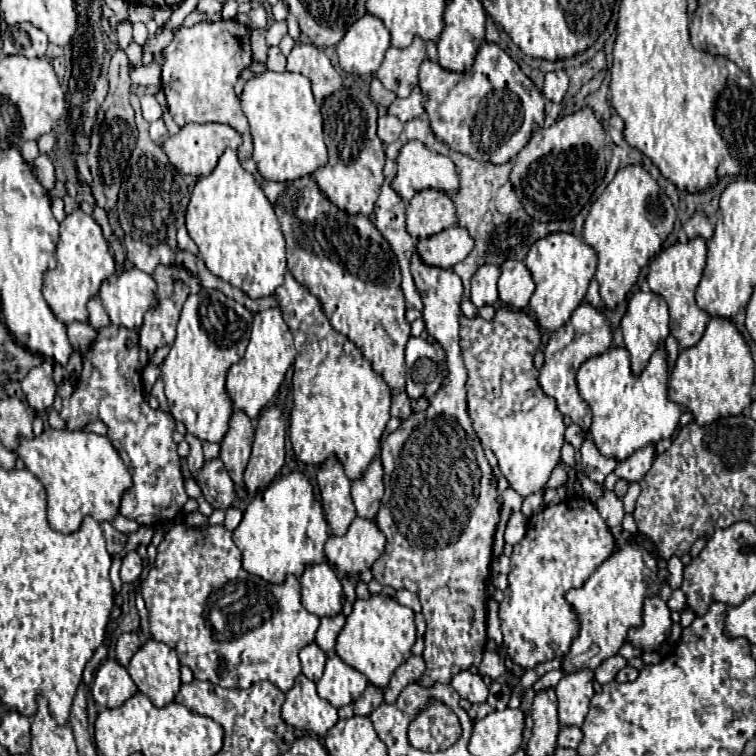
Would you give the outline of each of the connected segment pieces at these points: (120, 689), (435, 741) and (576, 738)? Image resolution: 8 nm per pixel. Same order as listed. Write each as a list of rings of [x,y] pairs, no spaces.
[[[109,658],[105,664],[101,664],[91,688],[95,702],[103,702],[107,708],[123,704],[135,692],[137,686],[131,680],[127,668],[121,666],[115,658]]]
[[[429,700],[417,718],[409,724],[409,744],[417,750],[439,752],[459,740],[461,724],[455,712],[439,700]]]
[[[565,726],[565,728],[561,728],[561,732],[559,732],[557,744],[559,744],[559,746],[565,746],[565,748],[577,748],[581,740],[583,740],[581,728],[577,728],[577,726]]]

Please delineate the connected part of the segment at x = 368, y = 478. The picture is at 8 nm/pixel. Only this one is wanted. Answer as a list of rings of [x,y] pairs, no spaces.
[[[375,456],[373,462],[361,474],[361,478],[353,480],[353,486],[351,486],[353,504],[357,508],[357,514],[363,518],[375,518],[381,506],[383,492],[385,492],[385,486],[383,486],[381,456]]]

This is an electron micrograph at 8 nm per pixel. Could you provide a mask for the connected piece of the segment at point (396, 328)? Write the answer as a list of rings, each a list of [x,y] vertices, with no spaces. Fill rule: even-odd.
[[[303,176],[299,180],[293,180],[293,182],[265,182],[263,184],[263,192],[267,194],[269,202],[273,204],[275,208],[275,214],[279,218],[279,224],[281,224],[281,230],[285,234],[285,242],[287,242],[287,268],[291,274],[295,274],[295,278],[299,278],[299,282],[303,282],[323,304],[323,310],[327,314],[327,318],[331,320],[333,328],[341,334],[345,334],[359,350],[361,354],[371,362],[371,368],[375,374],[379,374],[387,386],[391,388],[391,394],[399,394],[405,390],[405,356],[403,356],[403,350],[405,350],[405,344],[409,340],[409,322],[405,320],[405,296],[401,292],[401,268],[399,268],[399,262],[393,254],[393,260],[391,260],[391,246],[389,242],[381,236],[381,232],[377,230],[377,226],[371,222],[369,216],[363,216],[363,214],[347,214],[345,210],[339,210],[317,186],[317,182],[311,178],[311,176]]]

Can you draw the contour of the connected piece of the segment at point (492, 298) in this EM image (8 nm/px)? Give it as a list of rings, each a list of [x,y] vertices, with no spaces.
[[[481,264],[471,278],[471,302],[479,308],[497,302],[497,278],[501,268],[497,264]]]

